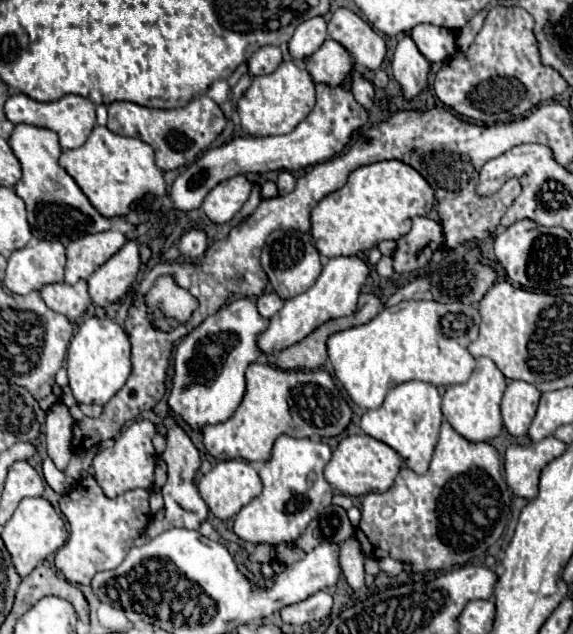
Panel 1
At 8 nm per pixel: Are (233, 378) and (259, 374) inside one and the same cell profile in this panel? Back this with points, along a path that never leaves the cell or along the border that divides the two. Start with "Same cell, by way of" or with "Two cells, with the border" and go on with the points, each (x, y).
Two cells, with the border (229, 418), (244, 398), (246, 369), (250, 366), (250, 363), (260, 360)

